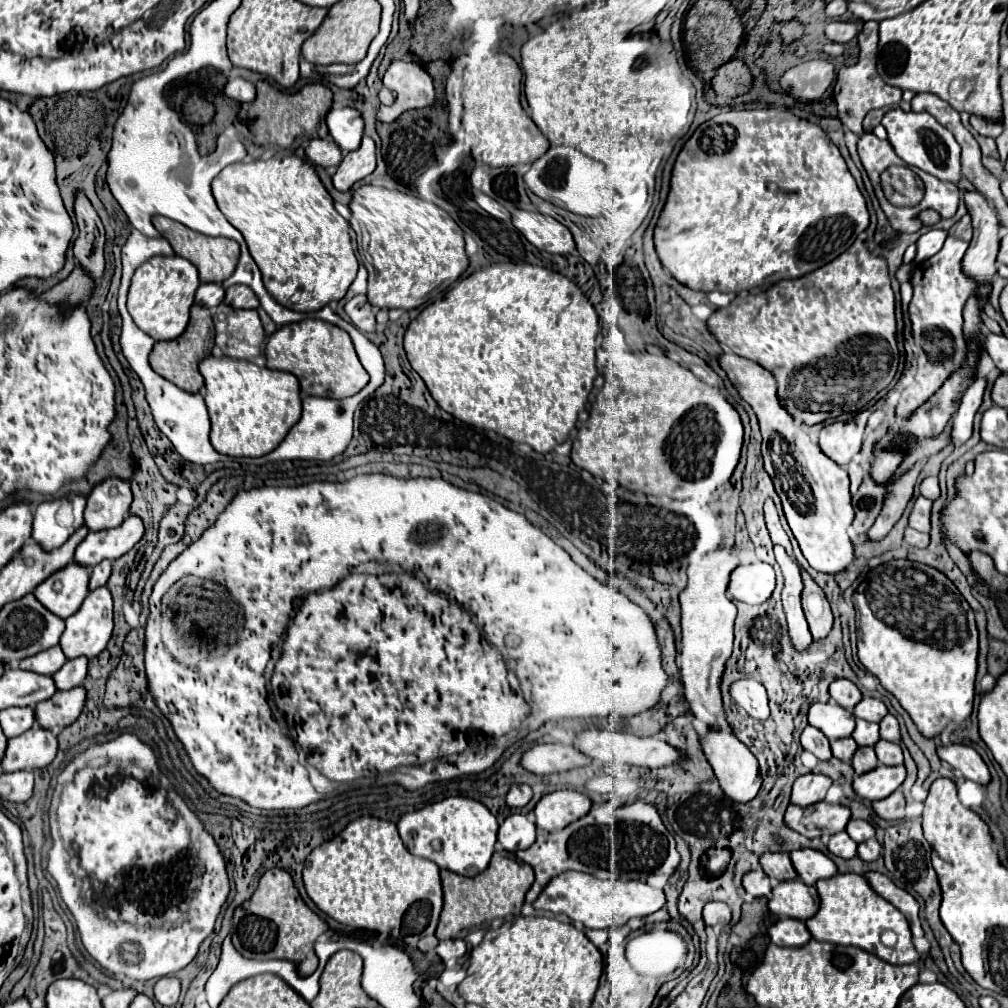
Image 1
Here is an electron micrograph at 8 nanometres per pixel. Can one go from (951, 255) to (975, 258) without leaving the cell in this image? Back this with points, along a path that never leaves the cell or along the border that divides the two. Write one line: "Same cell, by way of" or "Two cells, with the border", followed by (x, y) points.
Two cells, with the border (969, 242), (970, 247), (965, 252), (962, 265), (965, 274), (967, 274), (973, 280), (975, 280), (977, 284), (977, 288), (975, 289), (973, 294)

